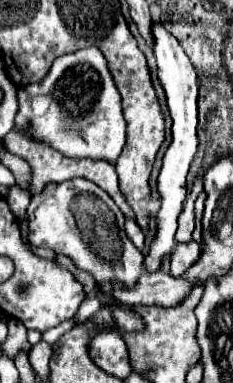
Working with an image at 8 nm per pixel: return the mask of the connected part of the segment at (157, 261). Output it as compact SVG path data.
M155 22L153 26L153 36L155 36L155 58L157 58L157 70L159 70L159 84L165 90L167 96L167 106L171 112L171 120L173 120L173 142L169 144L165 156L163 156L163 166L157 178L157 186L159 186L159 196L161 196L161 208L157 212L157 232L155 238L151 240L151 248L149 254L145 258L145 270L157 272L163 266L163 258L167 254L171 254L171 250L175 248L175 232L177 232L177 216L181 214L183 208L183 200L187 196L187 186L185 186L185 178L189 172L189 166L193 162L193 156L197 152L197 74L195 68L191 64L191 60L187 58L187 54L183 52L181 44L177 38L173 38L159 22Z

